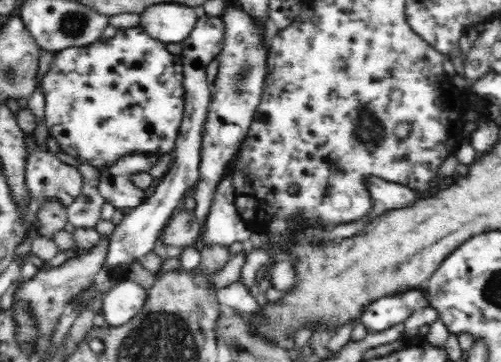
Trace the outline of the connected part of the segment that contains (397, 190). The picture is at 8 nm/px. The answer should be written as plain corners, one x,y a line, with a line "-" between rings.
367,177
366,185
383,211
411,208
417,200
414,190
401,184
387,182
379,177

